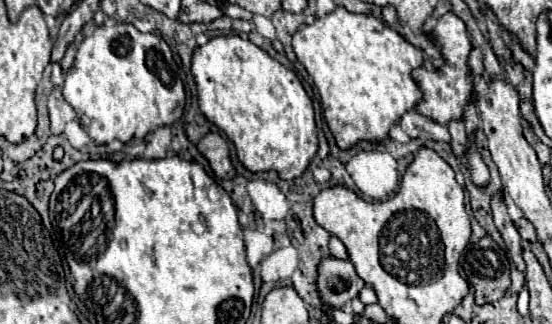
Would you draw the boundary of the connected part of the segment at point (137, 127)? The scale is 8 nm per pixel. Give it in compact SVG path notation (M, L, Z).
M118 23L114 27L102 25L90 37L86 37L76 51L74 65L66 73L62 93L64 99L74 107L80 125L96 143L110 143L112 139L120 139L122 143L144 139L158 127L176 123L182 117L186 103L178 65L166 41L156 33L140 33L132 23Z

